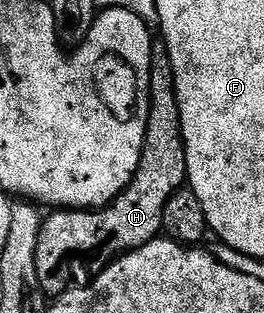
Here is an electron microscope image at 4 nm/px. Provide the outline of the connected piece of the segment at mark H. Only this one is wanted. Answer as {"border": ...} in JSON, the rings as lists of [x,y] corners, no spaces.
{"border":[[[154,38],[149,74],[149,131],[139,161],[137,176],[129,188],[112,203],[96,209],[57,209],[44,216],[37,250],[37,276],[46,297],[56,297],[71,286],[73,262],[77,255],[98,251],[105,261],[147,245],[163,231],[163,209],[187,179],[185,143],[181,139],[181,114],[175,93],[171,57],[165,40]]]}

